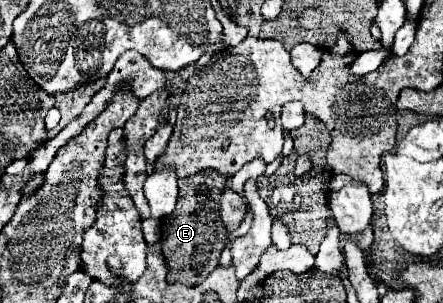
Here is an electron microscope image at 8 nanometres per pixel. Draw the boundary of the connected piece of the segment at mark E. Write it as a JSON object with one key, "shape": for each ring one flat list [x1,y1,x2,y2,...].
{"shape":[[206,169,206,173,196,173,194,177,178,179,180,195,176,209,170,213,170,217,162,219,162,247,170,269,168,279,192,287,204,281,206,275,218,267,220,253,228,241,228,231,220,219,218,201,228,179,230,177,222,177,222,173,214,173,214,169]]}

